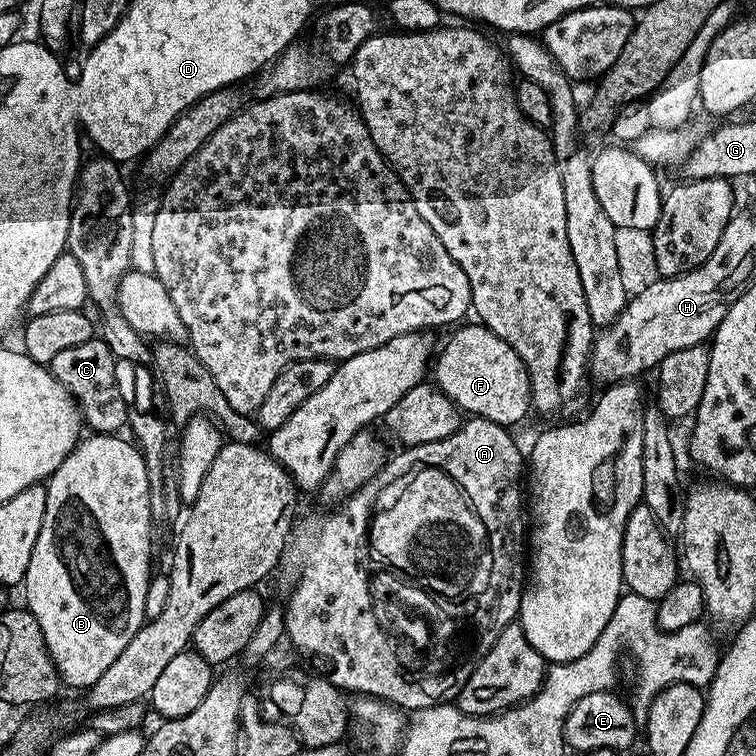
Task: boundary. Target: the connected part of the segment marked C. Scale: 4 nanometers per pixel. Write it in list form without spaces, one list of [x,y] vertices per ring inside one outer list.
[[[93,338],[90,342],[82,342],[82,346],[70,346],[70,350],[61,350],[52,360],[50,371],[62,386],[72,395],[79,408],[85,425],[88,424],[93,433],[116,434],[129,423],[130,404],[120,393],[116,385],[116,367],[118,361],[111,350],[100,338]]]

